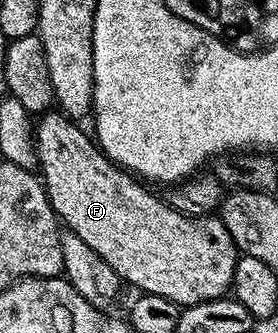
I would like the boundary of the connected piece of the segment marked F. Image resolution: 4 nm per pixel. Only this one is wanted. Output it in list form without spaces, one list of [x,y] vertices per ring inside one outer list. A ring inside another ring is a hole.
[[[46,112],[40,115],[39,121],[35,126],[35,137],[37,140],[37,166],[39,167],[39,177],[45,187],[45,195],[49,198],[49,203],[53,205],[53,211],[56,212],[58,219],[63,223],[64,229],[70,234],[79,236],[79,240],[83,240],[86,244],[91,244],[91,248],[95,248],[95,252],[99,252],[99,256],[103,256],[103,260],[107,260],[107,264],[111,264],[111,268],[115,268],[115,272],[121,277],[122,283],[131,285],[141,294],[150,294],[151,296],[163,296],[163,300],[171,300],[176,306],[186,307],[194,306],[200,302],[207,300],[215,300],[216,298],[226,297],[230,293],[233,277],[235,276],[235,264],[239,257],[239,251],[233,242],[231,232],[227,232],[227,228],[221,223],[220,217],[206,216],[204,218],[192,218],[189,214],[179,212],[173,206],[170,206],[164,197],[156,198],[152,194],[148,185],[142,184],[134,175],[127,170],[114,164],[110,158],[106,158],[104,152],[92,137],[89,138],[76,126],[72,117],[66,116],[64,113]]]

